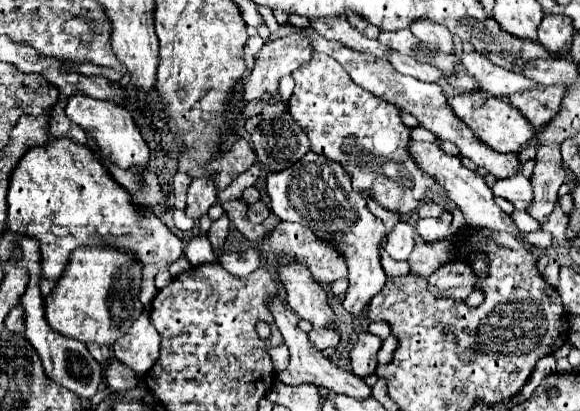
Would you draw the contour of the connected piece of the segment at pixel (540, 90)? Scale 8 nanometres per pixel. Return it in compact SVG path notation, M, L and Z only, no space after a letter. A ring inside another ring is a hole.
M538 85L532 91L516 93L510 95L510 101L514 107L522 111L522 115L538 129L542 131L558 113L560 113L560 103L564 97L564 85Z

